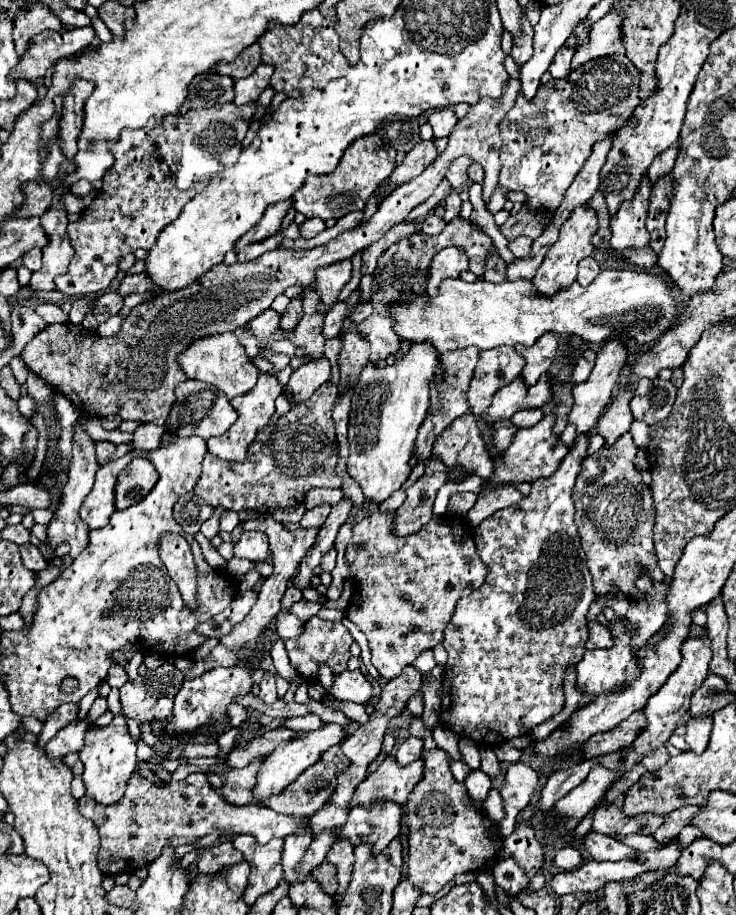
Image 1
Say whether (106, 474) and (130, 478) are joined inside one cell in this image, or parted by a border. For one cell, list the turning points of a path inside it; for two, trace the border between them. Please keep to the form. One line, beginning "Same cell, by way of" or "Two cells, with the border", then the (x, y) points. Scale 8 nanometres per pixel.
Two cells, with the border (118, 510), (115, 507), (114, 500), (115, 487), (118, 481), (118, 476), (125, 470), (125, 467), (129, 465), (129, 463), (134, 459), (135, 455)

